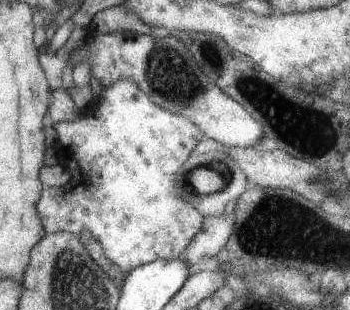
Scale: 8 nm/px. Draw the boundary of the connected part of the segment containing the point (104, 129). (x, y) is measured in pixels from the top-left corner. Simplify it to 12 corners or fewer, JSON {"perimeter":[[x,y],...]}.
{"perimeter":[[116,80],[51,124],[70,176],[45,234],[86,230],[126,274],[178,258],[203,216],[175,176],[188,118]]}

